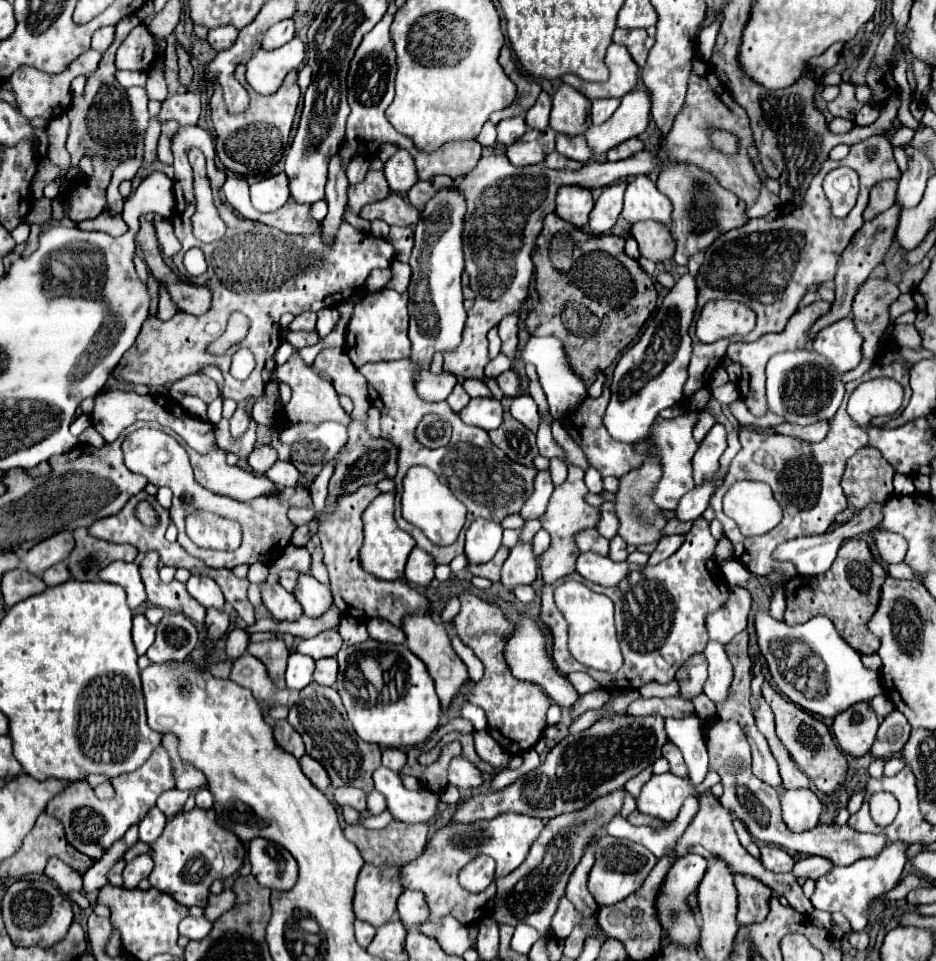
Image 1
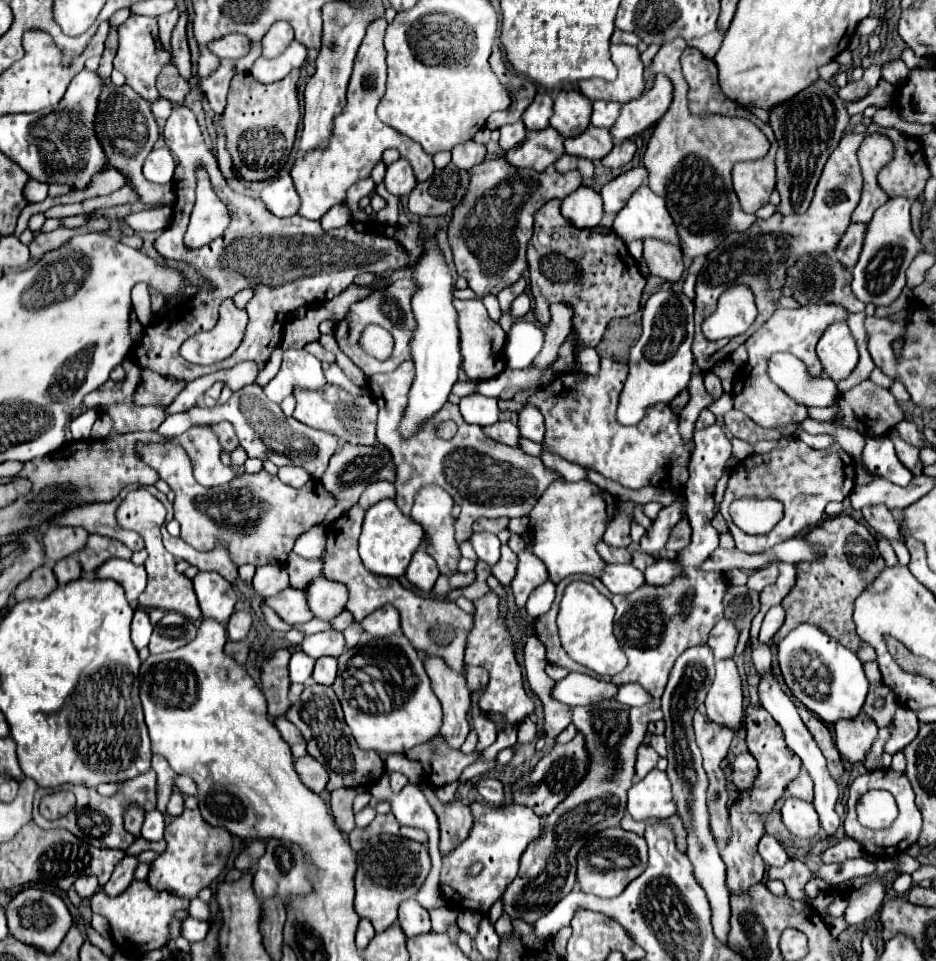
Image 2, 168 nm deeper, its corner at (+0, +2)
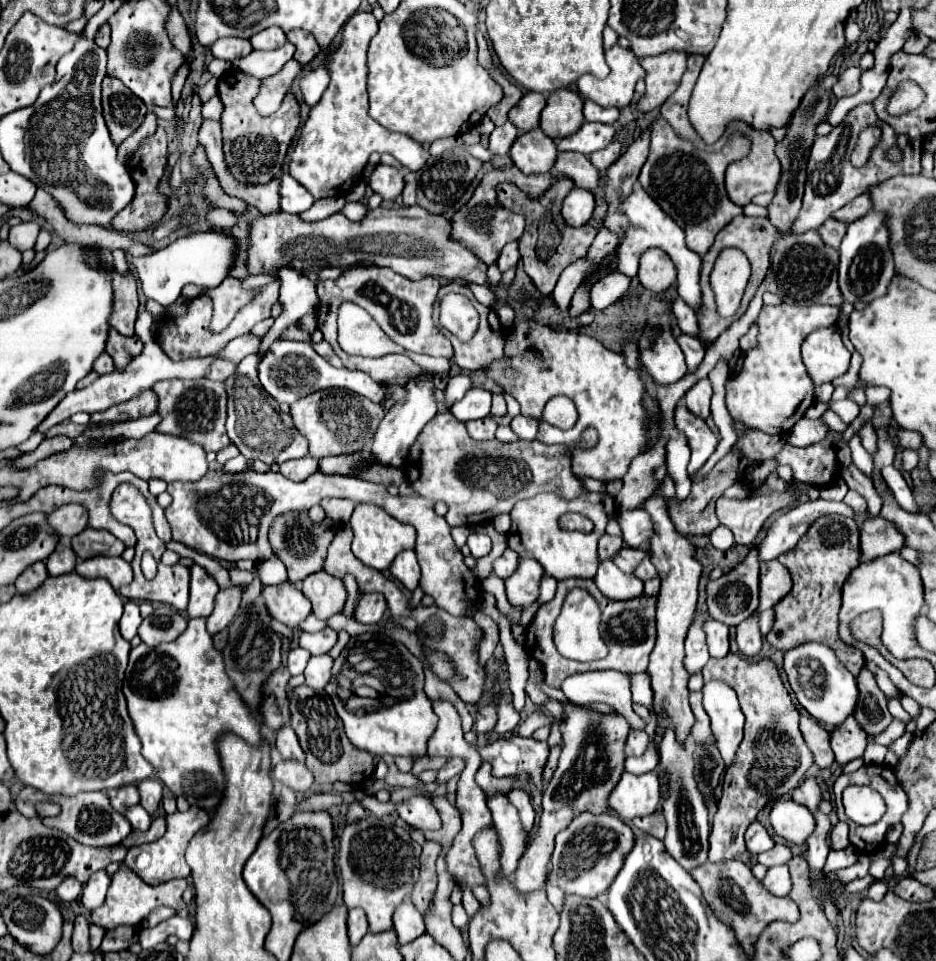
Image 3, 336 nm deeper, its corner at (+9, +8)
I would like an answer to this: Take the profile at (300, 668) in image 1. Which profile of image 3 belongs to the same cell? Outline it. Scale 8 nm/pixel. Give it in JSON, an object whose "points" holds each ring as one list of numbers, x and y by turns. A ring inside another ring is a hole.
{"points":[[295,647,289,651,289,659,287,659,287,669,291,671,291,675,301,675,305,671,305,665,309,661,311,653,301,649,301,647]]}

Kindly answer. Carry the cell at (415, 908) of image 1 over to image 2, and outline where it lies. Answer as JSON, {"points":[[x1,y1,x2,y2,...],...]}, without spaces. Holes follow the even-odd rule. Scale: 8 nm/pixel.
{"points":[[414,897,402,901,402,905,398,907,398,923,406,937,430,933,428,911]]}

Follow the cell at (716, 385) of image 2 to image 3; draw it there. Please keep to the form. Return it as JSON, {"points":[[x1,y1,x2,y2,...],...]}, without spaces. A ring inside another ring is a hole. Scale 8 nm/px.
{"points":[[701,379,697,381,687,393,685,393,685,407,695,413,701,419,707,419,711,415,709,411,709,401,713,395,713,389,709,379]]}

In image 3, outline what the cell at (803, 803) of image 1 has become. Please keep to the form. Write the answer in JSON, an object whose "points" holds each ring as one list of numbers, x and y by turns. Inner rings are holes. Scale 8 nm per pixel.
{"points":[[779,799,771,809,771,827,781,839,803,845,815,827,813,813,791,799]]}

